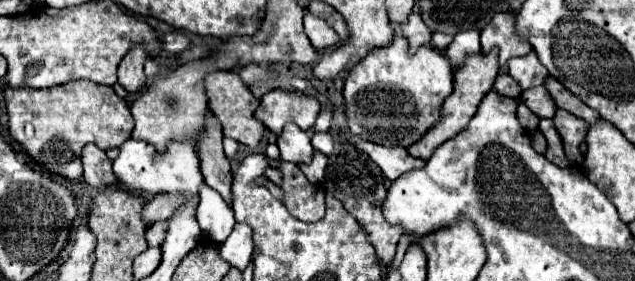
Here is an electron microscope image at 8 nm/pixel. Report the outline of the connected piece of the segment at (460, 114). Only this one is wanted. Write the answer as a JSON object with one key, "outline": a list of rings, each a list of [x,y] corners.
{"outline":[[[493,51],[493,53],[489,53],[489,55],[481,55],[481,53],[479,53],[479,55],[467,57],[465,67],[459,67],[459,69],[455,71],[453,93],[445,99],[445,103],[443,103],[443,107],[441,107],[441,117],[439,117],[439,121],[437,121],[417,143],[413,143],[413,145],[407,149],[409,155],[427,161],[439,145],[443,145],[447,139],[459,135],[459,133],[463,131],[463,127],[467,127],[469,121],[473,119],[473,115],[475,115],[475,111],[477,111],[481,99],[491,91],[493,81],[495,81],[497,75],[499,75],[497,51]]]}

